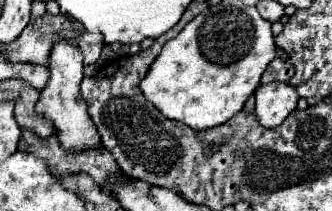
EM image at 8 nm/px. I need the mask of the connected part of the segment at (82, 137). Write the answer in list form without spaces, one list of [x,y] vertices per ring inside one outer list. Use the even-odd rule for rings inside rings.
[[[58,40],[52,48],[50,54],[50,78],[48,84],[40,90],[40,98],[36,102],[36,112],[48,120],[52,120],[52,124],[56,126],[56,136],[60,140],[60,144],[64,146],[64,150],[84,150],[88,146],[98,146],[100,138],[98,132],[92,124],[92,120],[88,118],[86,112],[86,102],[80,98],[80,80],[84,78],[82,74],[82,52],[68,44],[66,40]]]

